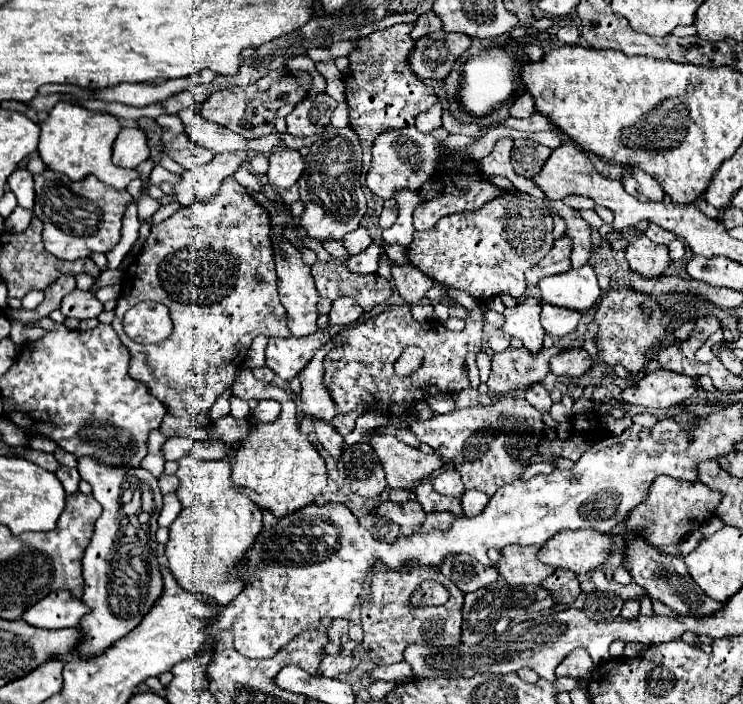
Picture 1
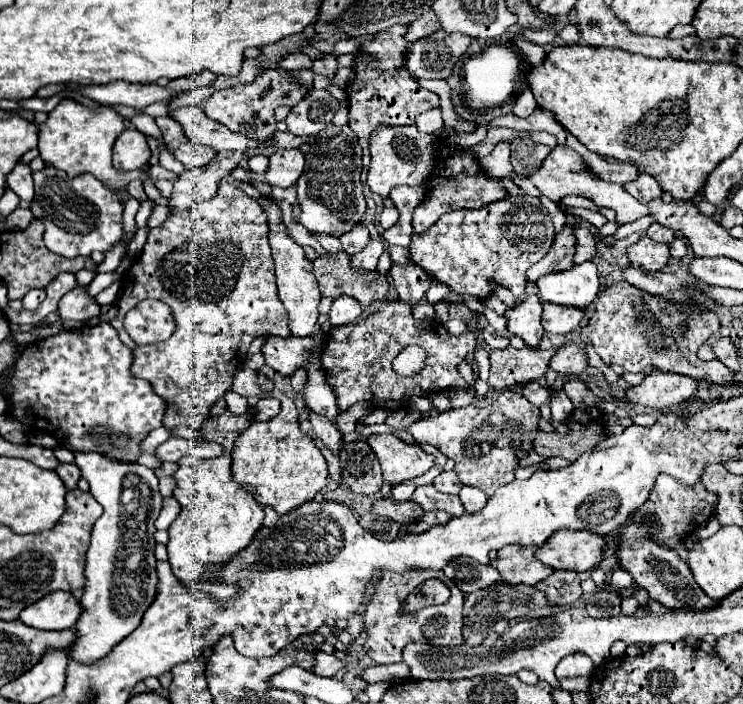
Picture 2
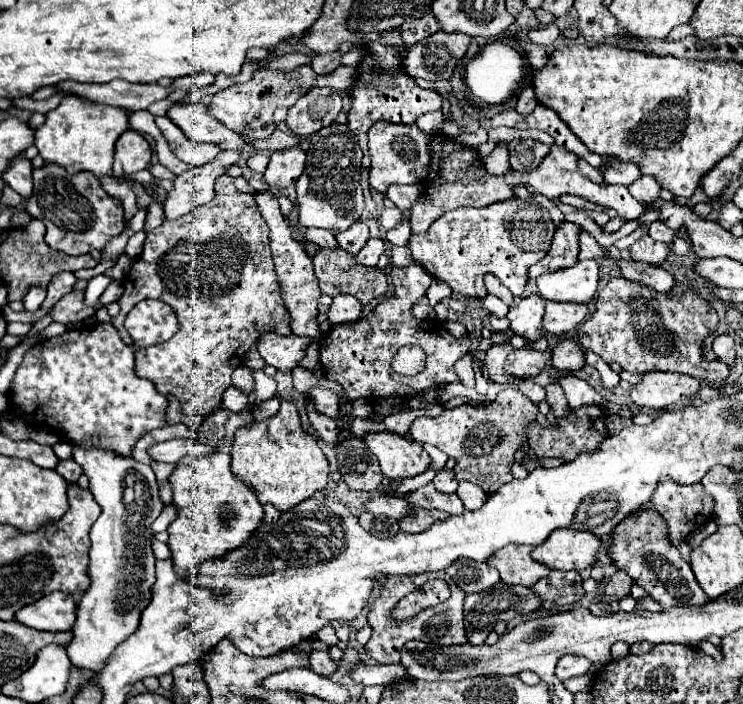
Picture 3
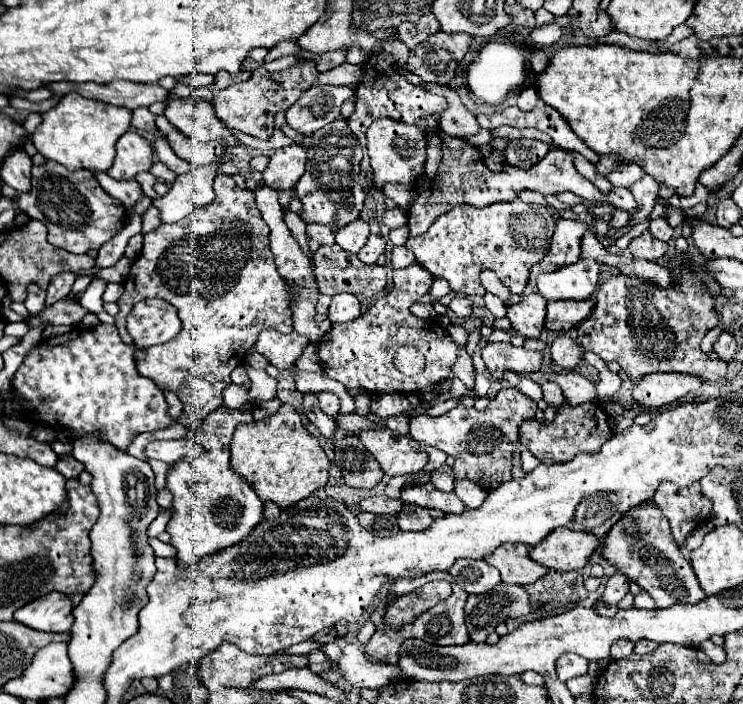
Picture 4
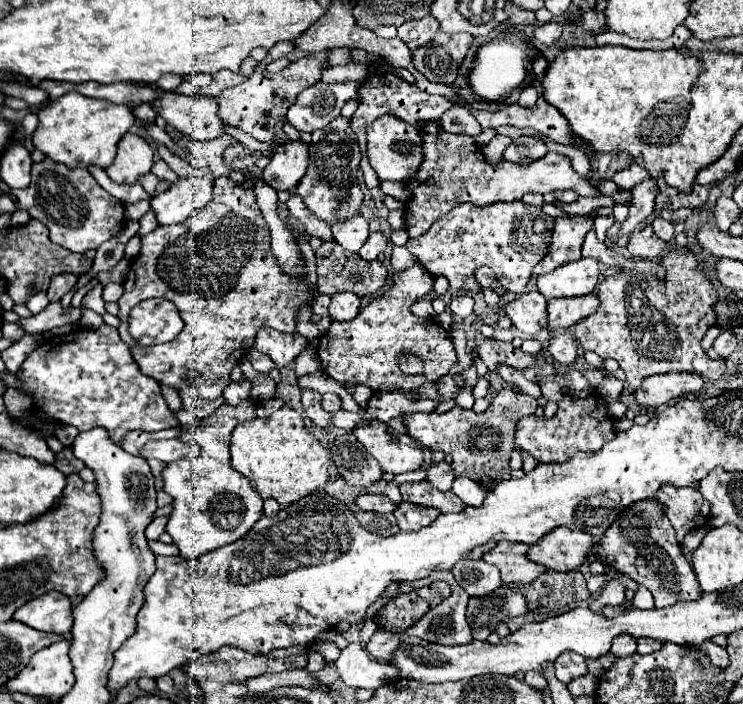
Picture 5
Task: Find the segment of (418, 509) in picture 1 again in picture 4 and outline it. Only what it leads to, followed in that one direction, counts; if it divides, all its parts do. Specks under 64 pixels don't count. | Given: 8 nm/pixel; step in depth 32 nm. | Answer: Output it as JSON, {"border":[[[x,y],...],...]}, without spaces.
{"border":[[[386,494],[360,500],[360,508],[366,512],[374,512],[374,514],[396,514],[402,508],[402,504],[404,504],[402,500],[392,500]]]}

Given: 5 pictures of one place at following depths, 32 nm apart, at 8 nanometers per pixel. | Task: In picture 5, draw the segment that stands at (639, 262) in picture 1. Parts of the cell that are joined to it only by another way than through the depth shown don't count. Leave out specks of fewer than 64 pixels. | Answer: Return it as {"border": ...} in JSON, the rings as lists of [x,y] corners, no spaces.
{"border":[[[648,224],[644,230],[630,236],[626,248],[630,250],[632,256],[638,256],[638,258],[658,258],[664,252],[666,242],[662,242],[652,232],[652,224]]]}

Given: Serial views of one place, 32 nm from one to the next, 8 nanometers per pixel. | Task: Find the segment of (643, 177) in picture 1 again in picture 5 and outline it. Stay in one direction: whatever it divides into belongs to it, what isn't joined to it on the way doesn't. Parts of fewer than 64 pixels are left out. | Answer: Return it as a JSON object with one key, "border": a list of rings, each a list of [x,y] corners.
{"border":[[[644,180],[642,184],[632,188],[632,206],[630,206],[630,214],[628,218],[622,222],[618,238],[628,236],[640,222],[644,222],[652,210],[654,210],[654,198],[658,196],[658,188],[656,188],[656,180]]]}

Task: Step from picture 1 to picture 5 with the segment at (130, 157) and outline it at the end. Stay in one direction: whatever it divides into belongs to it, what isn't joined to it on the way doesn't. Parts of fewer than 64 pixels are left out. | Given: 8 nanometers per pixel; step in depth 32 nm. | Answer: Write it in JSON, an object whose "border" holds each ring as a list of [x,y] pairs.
{"border":[[[126,134],[118,142],[118,154],[114,162],[106,168],[106,174],[116,184],[136,184],[142,174],[152,170],[154,152],[144,138],[138,134]]]}

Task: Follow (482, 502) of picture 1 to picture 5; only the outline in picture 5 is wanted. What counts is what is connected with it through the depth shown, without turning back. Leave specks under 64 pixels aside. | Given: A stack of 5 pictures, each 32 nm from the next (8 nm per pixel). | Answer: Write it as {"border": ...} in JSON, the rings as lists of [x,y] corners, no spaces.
{"border":[[[456,478],[454,480],[454,484],[452,484],[452,490],[454,490],[454,494],[464,502],[464,504],[468,504],[468,506],[480,506],[482,502],[484,502],[484,498],[486,498],[486,494],[488,494],[488,490],[486,488],[482,488],[480,484],[476,484],[474,480],[470,480],[470,478]]]}

